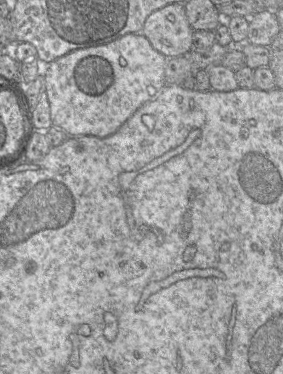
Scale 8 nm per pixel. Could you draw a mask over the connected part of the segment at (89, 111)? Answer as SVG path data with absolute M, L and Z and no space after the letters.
M130 33L104 45L73 50L45 65L45 92L52 126L69 136L105 138L114 134L135 111L154 99L166 86L165 68L168 59L142 33Z

